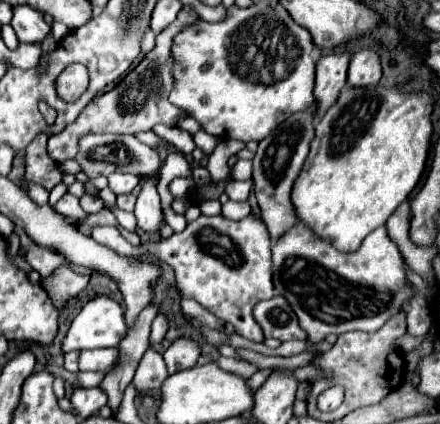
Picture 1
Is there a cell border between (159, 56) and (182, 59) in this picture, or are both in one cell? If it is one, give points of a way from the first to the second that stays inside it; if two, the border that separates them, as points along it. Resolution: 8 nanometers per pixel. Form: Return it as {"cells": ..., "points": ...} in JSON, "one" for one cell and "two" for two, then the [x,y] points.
{"cells":"two","points":[[169,98],[174,82],[171,74],[173,63],[171,46],[173,38],[188,23],[194,22]]}

